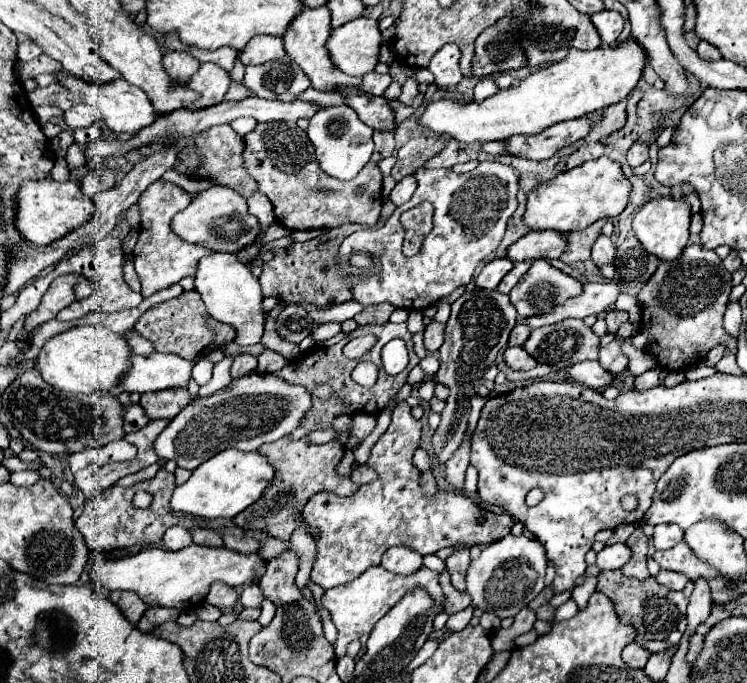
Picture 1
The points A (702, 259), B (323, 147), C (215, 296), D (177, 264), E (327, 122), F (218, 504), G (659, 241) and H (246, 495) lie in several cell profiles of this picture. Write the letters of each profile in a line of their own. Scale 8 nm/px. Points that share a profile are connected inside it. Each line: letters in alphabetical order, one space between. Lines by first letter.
A
B E
C
D
F H
G

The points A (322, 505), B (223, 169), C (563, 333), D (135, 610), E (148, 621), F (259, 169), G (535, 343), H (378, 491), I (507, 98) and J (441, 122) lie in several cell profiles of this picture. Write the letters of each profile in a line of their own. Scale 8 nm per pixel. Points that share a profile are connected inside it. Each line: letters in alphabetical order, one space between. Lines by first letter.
A H
B
C G
D
E
F
I J

